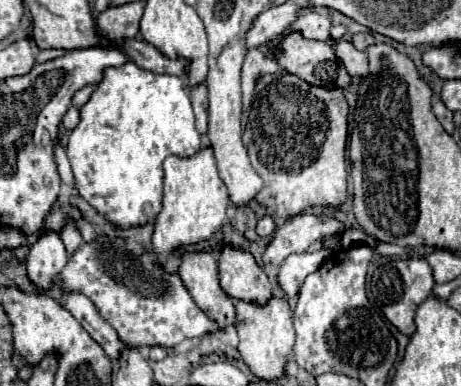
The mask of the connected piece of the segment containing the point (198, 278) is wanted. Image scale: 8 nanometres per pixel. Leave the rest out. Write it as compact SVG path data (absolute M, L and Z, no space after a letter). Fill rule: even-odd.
M216 249L186 251L182 255L178 275L182 277L196 305L204 309L208 317L220 321L220 327L228 327L230 323L236 321L234 305L218 283Z

